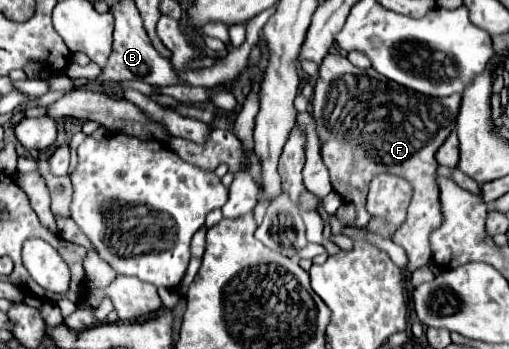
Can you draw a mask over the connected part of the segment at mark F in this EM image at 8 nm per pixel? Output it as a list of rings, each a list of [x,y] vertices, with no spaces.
[[[328,53],[322,59],[318,69],[318,79],[316,79],[314,97],[312,97],[312,111],[314,111],[312,117],[316,121],[316,133],[320,139],[320,155],[324,165],[330,171],[334,193],[338,193],[344,202],[354,203],[356,207],[356,220],[352,227],[365,227],[371,219],[371,215],[366,210],[366,197],[368,185],[378,173],[388,171],[390,175],[398,175],[410,181],[412,185],[414,193],[408,207],[408,217],[392,235],[392,241],[400,245],[408,255],[408,265],[406,265],[408,271],[424,267],[432,257],[428,235],[432,227],[440,225],[440,199],[438,199],[438,183],[436,183],[438,163],[434,155],[440,149],[440,145],[448,139],[452,129],[456,127],[460,101],[462,101],[462,95],[434,99],[434,97],[426,97],[416,91],[410,91],[406,87],[400,87],[398,83],[384,79],[374,69],[354,67],[340,53]]]

